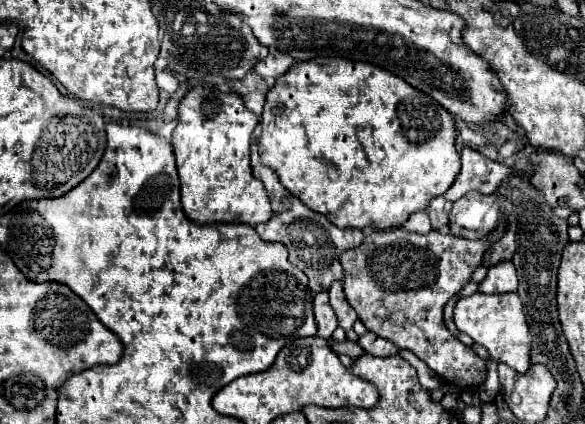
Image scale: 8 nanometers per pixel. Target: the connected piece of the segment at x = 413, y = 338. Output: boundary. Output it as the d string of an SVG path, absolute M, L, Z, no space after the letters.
M500 224L496 234L482 240L444 236L438 230L414 234L402 228L368 234L358 248L346 250L340 256L346 300L370 332L414 352L440 378L460 376L466 378L466 386L480 388L486 382L486 364L470 346L464 346L450 334L442 312L446 302L472 280L472 272L480 266L482 256L506 228L506 224Z

